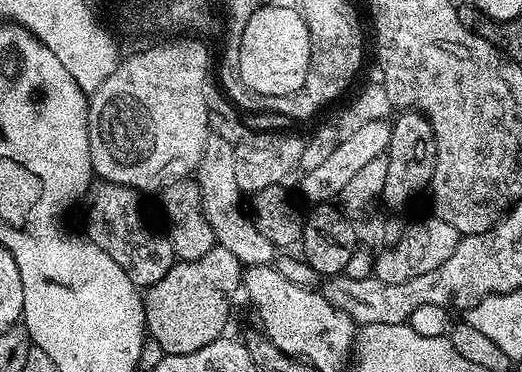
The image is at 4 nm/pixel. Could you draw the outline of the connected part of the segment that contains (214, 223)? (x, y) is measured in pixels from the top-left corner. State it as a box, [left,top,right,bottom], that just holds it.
[195,133,278,268]

